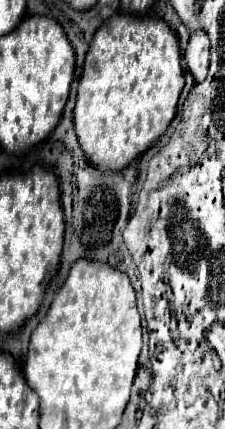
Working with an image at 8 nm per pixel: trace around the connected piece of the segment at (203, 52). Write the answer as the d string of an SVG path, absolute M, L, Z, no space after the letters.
M205 31L191 33L191 41L185 49L185 63L195 81L203 81L209 69L209 37Z

